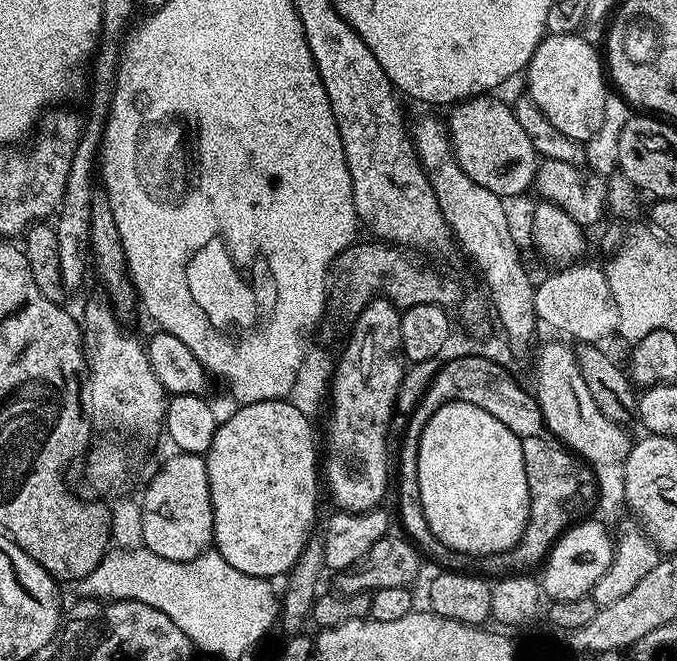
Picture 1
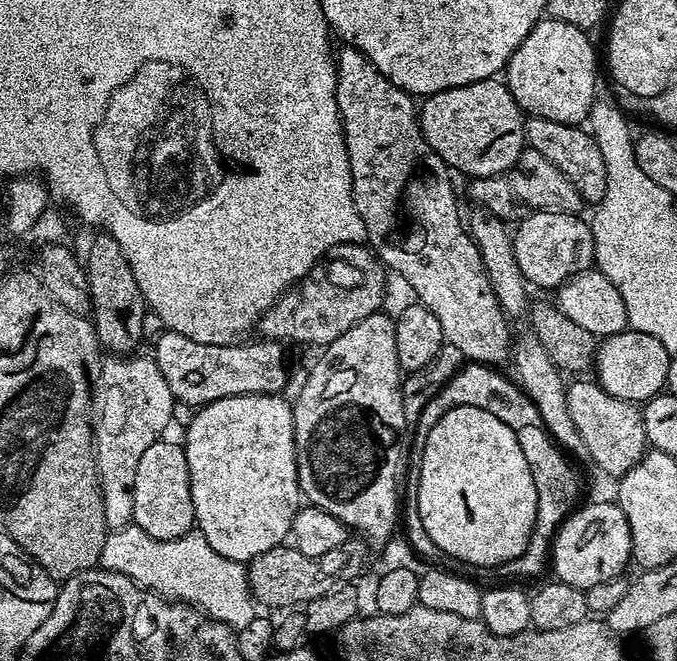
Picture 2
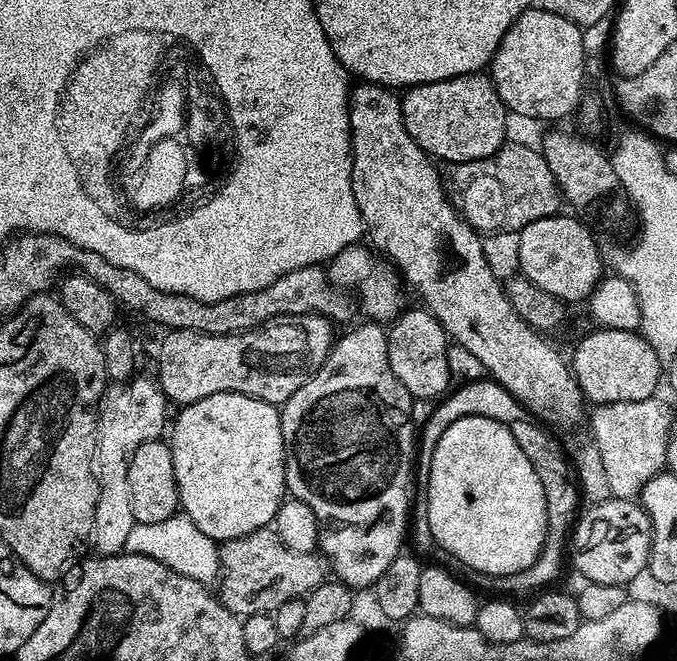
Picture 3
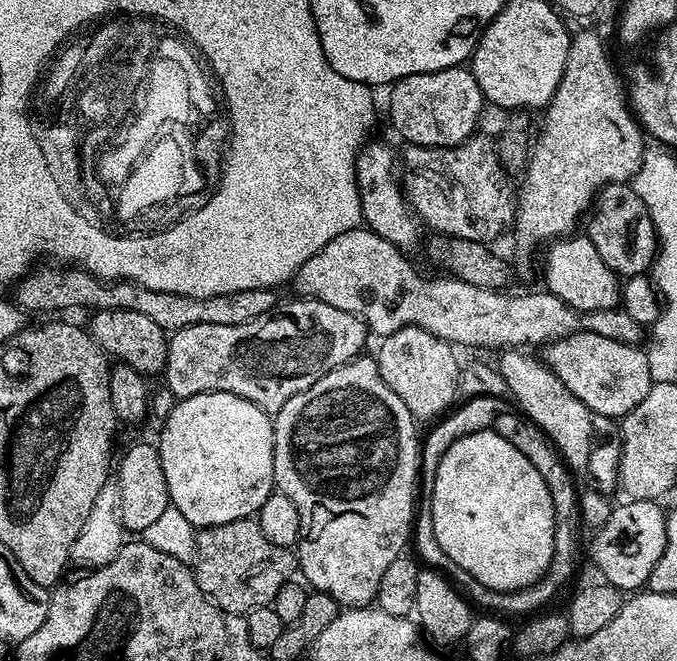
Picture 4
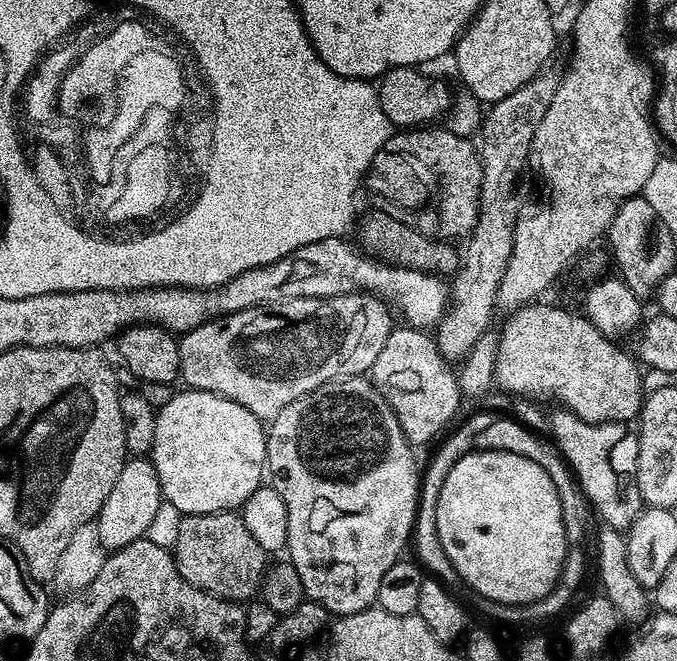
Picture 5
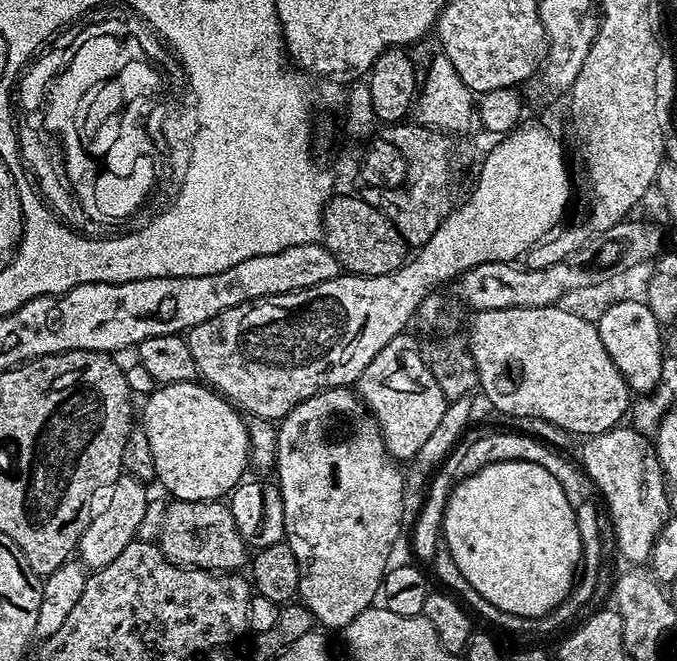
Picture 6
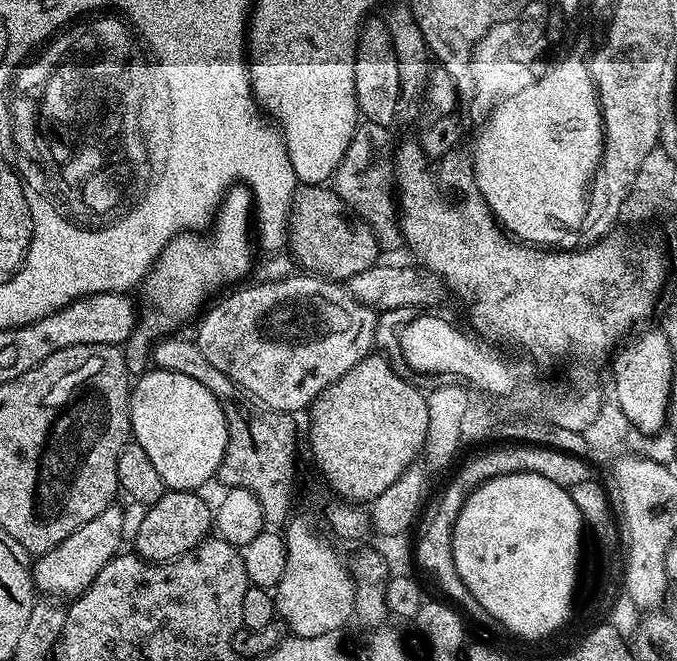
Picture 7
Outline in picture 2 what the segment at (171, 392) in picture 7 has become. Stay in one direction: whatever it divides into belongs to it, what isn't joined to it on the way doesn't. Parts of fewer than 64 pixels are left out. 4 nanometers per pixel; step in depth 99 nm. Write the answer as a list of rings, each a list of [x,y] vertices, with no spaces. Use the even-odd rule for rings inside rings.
[[[280,394],[227,396],[210,402],[197,411],[200,413],[189,422],[188,433],[182,439],[190,470],[195,527],[222,558],[251,562],[273,552],[289,539],[294,518],[301,510],[292,404],[284,398]]]

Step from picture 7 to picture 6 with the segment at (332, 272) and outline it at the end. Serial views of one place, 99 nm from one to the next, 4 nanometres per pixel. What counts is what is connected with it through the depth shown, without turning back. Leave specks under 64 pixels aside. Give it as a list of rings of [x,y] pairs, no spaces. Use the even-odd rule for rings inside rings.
[[[334,200],[324,219],[322,243],[334,254],[345,273],[353,276],[381,276],[403,268],[410,256],[410,248],[402,234],[390,221],[368,208],[359,200]]]

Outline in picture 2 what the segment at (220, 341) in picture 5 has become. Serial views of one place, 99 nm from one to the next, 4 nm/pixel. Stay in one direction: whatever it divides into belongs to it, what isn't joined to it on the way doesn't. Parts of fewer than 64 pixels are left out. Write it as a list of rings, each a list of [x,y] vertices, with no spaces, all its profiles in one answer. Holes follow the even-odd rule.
[[[171,330],[161,331],[161,336],[156,340],[156,353],[154,353],[154,359],[158,370],[162,370],[162,378],[166,378],[166,386],[170,386],[173,397],[177,401],[180,400],[184,404],[196,404],[195,406],[203,406],[214,402],[215,400],[221,400],[227,396],[262,396],[265,394],[280,394],[285,390],[284,387],[288,384],[288,368],[284,365],[284,352],[279,343],[273,342],[267,338],[261,339],[261,344],[244,344],[248,342],[237,342],[235,344],[203,344],[202,342],[194,342],[190,338],[186,338],[182,334]]]

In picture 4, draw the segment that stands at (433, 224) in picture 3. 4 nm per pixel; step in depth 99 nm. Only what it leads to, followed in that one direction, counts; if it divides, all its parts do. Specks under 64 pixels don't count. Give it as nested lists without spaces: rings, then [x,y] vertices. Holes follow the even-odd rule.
[[[374,140],[365,143],[356,159],[356,181],[363,212],[362,220],[372,231],[386,238],[386,242],[395,244],[401,250],[408,250],[408,247],[420,236],[419,230],[416,229],[418,220],[410,217],[408,213],[403,213],[397,206],[400,200],[398,168],[396,170],[398,156],[395,156],[382,141]],[[504,350],[499,353],[501,356],[498,369],[508,387],[507,395],[516,399],[519,411],[546,433],[569,469],[585,468],[589,478],[592,479],[591,487],[597,488],[602,493],[612,494],[612,491],[617,491],[620,478],[620,430],[617,421],[611,416],[603,416],[590,410],[590,406],[586,406],[586,402],[582,402],[582,398],[574,398],[574,394],[570,394],[570,390],[566,390],[562,378],[558,378],[558,374],[551,372],[543,359],[536,357],[535,360],[534,357],[527,356],[524,352],[527,351]]]

